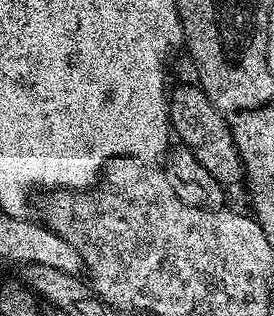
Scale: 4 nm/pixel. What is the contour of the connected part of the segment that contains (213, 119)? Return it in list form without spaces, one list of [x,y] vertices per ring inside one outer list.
[[[192,84],[189,90],[173,89],[170,94],[168,104],[168,117],[171,129],[176,134],[182,145],[189,150],[194,156],[198,156],[198,162],[214,180],[218,180],[221,186],[231,188],[245,181],[244,165],[240,159],[240,153],[236,151],[234,136],[226,124],[226,120],[210,104],[208,97],[204,95],[199,85]]]

